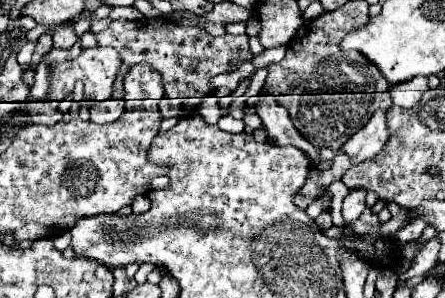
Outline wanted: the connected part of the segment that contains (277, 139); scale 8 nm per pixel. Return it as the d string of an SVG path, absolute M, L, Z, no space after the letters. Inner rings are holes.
M263 94L261 100L257 102L255 110L257 110L259 118L263 120L265 130L267 130L267 134L269 134L269 140L271 140L273 144L279 144L279 146L293 144L293 146L297 146L299 150L305 150L305 152L309 154L309 158L313 158L313 166L319 164L319 152L317 152L317 148L315 148L311 142L307 142L307 140L297 132L297 128L293 126L291 118L289 118L289 112L275 102L275 96Z

